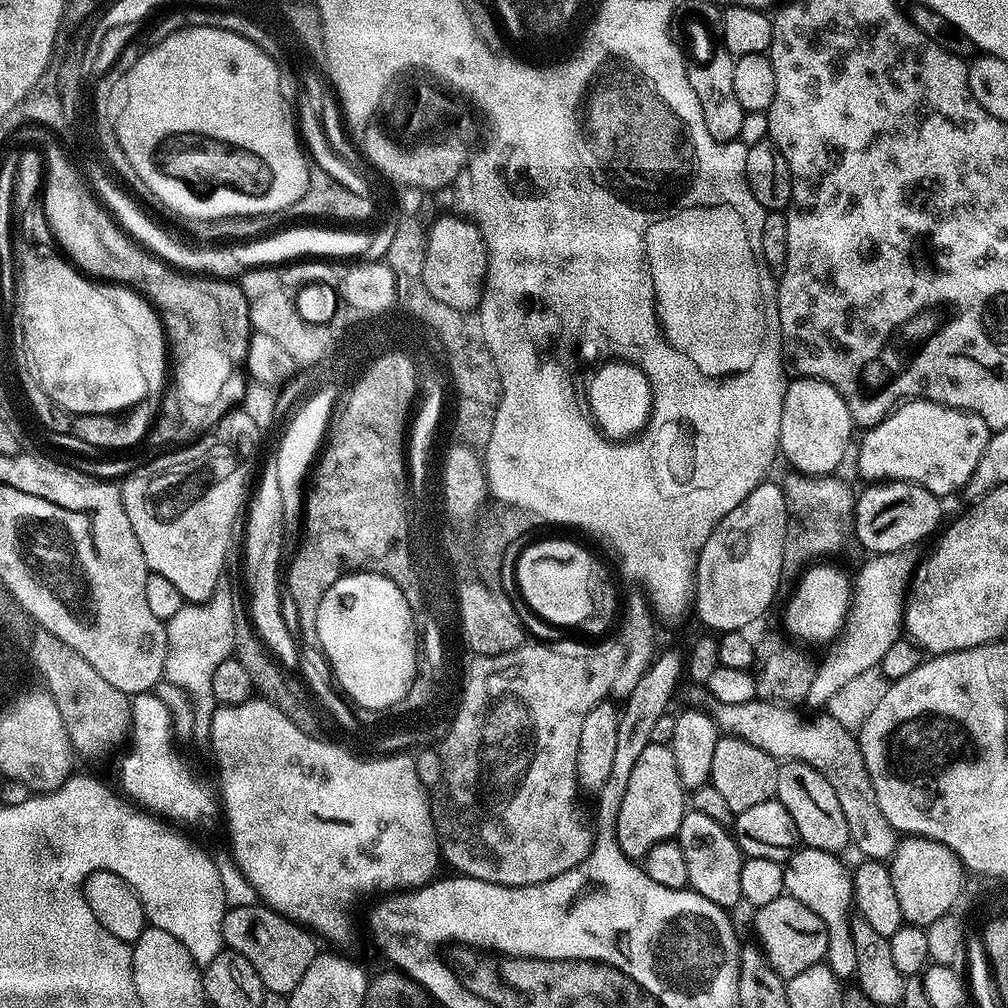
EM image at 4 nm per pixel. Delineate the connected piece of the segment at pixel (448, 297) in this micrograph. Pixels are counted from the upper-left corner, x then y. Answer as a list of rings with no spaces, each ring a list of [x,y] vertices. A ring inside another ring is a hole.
[[[444,214],[444,224],[439,224],[436,219],[433,219],[431,224],[436,227],[436,236],[428,236],[432,240],[432,260],[426,260],[422,266],[422,281],[426,290],[448,307],[457,310],[479,308],[484,293],[484,279],[490,275],[490,253],[486,250],[486,242],[482,238],[480,229],[471,219],[455,214]]]

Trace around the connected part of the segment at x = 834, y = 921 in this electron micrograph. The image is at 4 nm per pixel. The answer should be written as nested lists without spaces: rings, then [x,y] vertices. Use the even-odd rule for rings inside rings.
[[[809,847],[793,852],[784,864],[784,890],[787,895],[802,902],[802,906],[810,906],[810,910],[822,918],[828,931],[826,963],[839,980],[848,982],[848,979],[851,981],[856,975],[858,957],[854,951],[852,920],[848,916],[848,908],[850,910],[853,907],[852,878],[849,869],[844,869],[840,859],[839,855],[818,854],[815,848]]]

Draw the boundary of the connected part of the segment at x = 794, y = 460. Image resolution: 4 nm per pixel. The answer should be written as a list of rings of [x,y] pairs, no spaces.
[[[796,378],[789,383],[782,402],[780,452],[792,463],[791,467],[806,476],[826,476],[837,471],[848,447],[853,447],[854,421],[842,394],[824,380]]]

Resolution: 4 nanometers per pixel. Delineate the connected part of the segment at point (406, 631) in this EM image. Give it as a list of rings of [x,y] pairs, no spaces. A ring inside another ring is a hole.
[[[350,572],[338,578],[322,598],[316,615],[316,639],[331,667],[335,683],[355,707],[364,704],[391,704],[404,692],[408,676],[412,676],[412,628],[408,628],[408,608],[400,600],[400,592],[388,580],[376,580],[365,572]]]

